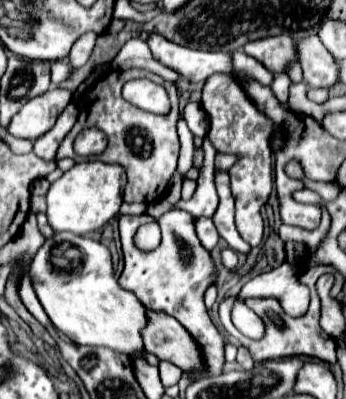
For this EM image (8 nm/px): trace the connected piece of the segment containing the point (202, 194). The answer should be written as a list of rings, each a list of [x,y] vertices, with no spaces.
[[[210,142],[202,144],[204,150],[204,164],[200,168],[200,176],[198,176],[198,188],[194,192],[194,196],[188,202],[180,202],[178,208],[190,212],[194,218],[198,216],[206,216],[212,218],[216,208],[218,208],[218,194],[216,194],[216,186],[214,186],[214,148],[210,146]]]

